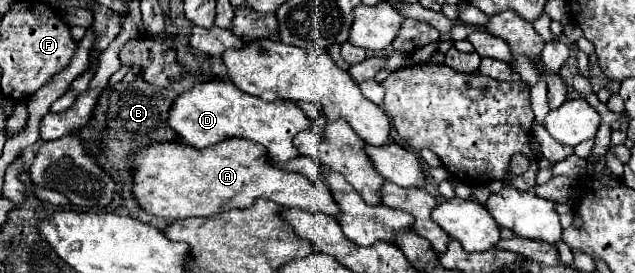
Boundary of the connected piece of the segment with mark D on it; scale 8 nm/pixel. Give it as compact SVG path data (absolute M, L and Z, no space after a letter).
M210 79L210 81L196 83L190 91L184 91L172 101L170 111L168 111L168 125L178 133L178 137L184 143L196 149L210 147L228 137L242 137L242 139L250 139L262 145L268 157L280 163L286 159L294 159L298 155L298 151L294 151L292 137L298 131L310 129L310 127L312 131L322 133L324 119L320 117L320 119L310 121L304 115L304 111L288 99L264 101L264 99L258 99L256 95L244 93L232 81Z

